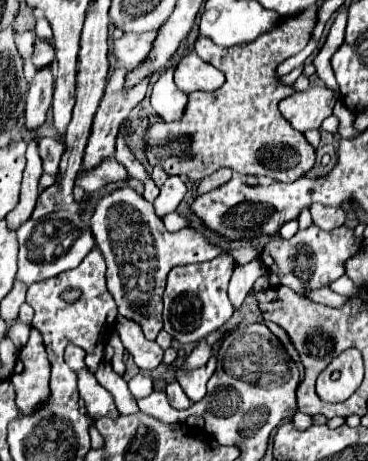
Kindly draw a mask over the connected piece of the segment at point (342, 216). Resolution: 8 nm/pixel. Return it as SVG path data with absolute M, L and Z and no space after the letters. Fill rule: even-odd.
M313 204L311 216L313 216L313 224L317 224L323 230L333 230L337 226L343 226L347 220L347 212L341 206L329 208L323 204Z

